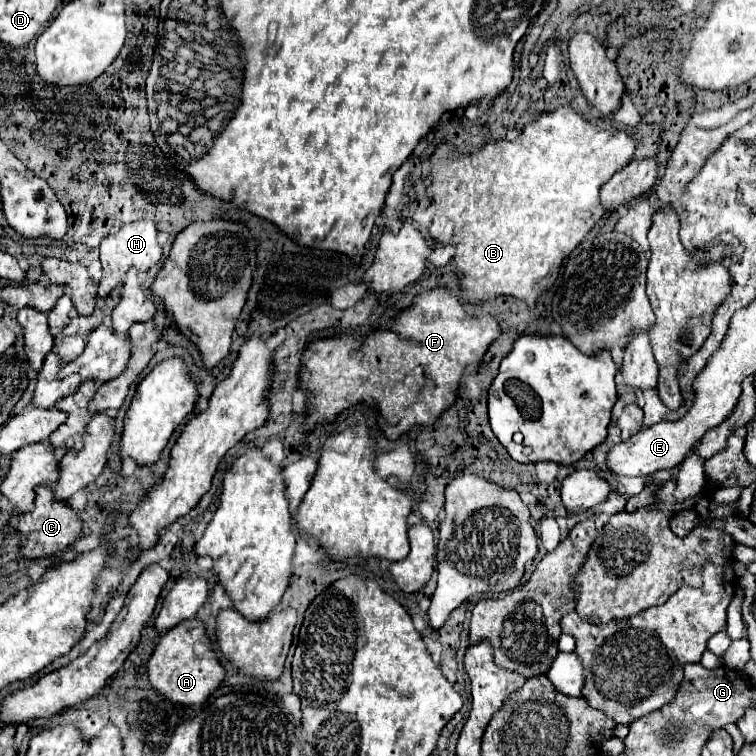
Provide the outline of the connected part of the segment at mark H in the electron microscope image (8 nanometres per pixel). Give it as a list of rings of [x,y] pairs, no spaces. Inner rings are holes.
[[[137,220],[131,224],[123,224],[119,228],[119,232],[109,234],[107,238],[103,238],[101,242],[101,264],[103,264],[103,278],[101,278],[101,292],[99,296],[105,298],[109,296],[109,292],[121,284],[125,272],[135,266],[139,270],[147,270],[151,266],[155,266],[163,256],[163,248],[157,242],[157,224],[153,220]]]

